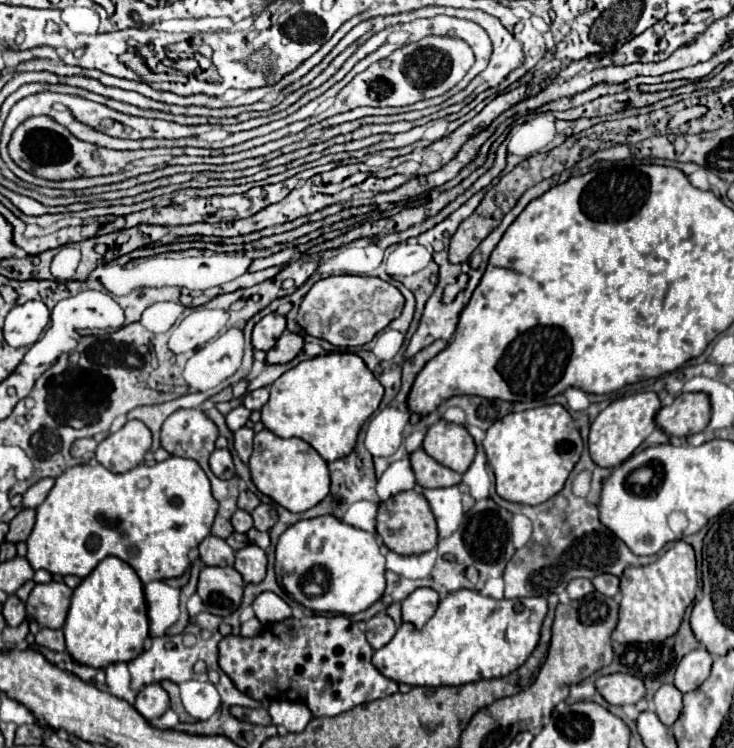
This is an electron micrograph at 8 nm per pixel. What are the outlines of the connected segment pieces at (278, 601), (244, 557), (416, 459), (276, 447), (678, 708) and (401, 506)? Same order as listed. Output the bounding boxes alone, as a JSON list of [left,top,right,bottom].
[[254,592,292,626],[234,544,266,584],[410,448,462,488],[248,430,330,512],[654,684,682,726],[376,490,438,556]]

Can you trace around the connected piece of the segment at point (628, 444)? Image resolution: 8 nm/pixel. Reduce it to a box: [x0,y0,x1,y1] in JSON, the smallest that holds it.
[588,392,660,468]

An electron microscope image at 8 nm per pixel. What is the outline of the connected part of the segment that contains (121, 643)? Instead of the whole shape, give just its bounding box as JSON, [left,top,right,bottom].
[64,556,148,668]

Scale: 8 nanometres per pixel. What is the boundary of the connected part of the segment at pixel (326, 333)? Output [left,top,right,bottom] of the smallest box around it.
[298,276,404,348]

